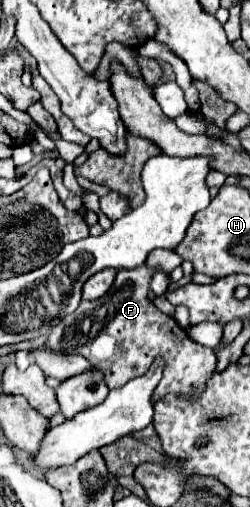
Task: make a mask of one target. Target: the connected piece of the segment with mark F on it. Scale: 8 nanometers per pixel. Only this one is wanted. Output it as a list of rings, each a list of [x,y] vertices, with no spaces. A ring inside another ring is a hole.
[[[142,264],[140,268],[118,268],[116,280],[106,296],[98,300],[82,300],[76,312],[64,316],[48,338],[48,346],[60,352],[76,352],[92,362],[106,376],[108,388],[120,388],[128,380],[148,372],[156,356],[164,356],[166,370],[156,388],[156,400],[168,392],[188,392],[196,396],[204,388],[204,380],[216,370],[214,350],[194,342],[172,316],[162,314],[148,298],[150,280],[158,268]]]

